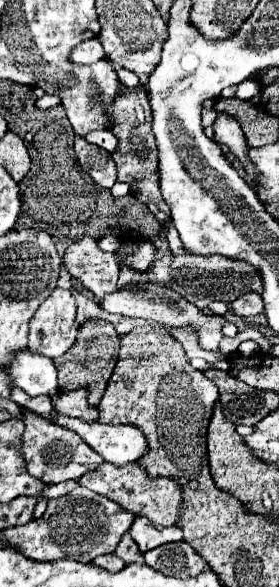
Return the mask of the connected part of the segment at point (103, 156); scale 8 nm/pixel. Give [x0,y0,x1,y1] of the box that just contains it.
[74,135,116,187]

